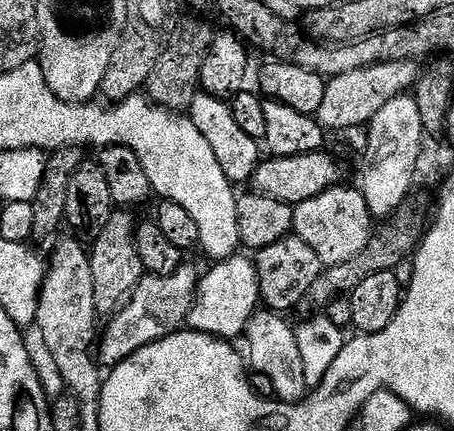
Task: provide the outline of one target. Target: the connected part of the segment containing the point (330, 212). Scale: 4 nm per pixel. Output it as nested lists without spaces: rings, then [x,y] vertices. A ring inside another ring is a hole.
[[[346,187],[330,188],[294,208],[295,235],[312,247],[326,268],[344,264],[358,256],[366,247],[374,224],[362,192],[355,187]]]

